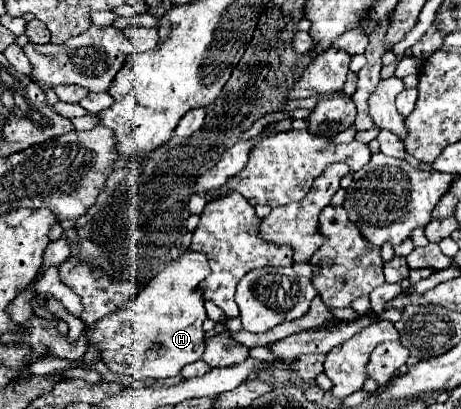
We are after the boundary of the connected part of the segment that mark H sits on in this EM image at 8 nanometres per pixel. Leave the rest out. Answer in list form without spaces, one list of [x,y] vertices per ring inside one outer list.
[[[185,249],[157,277],[153,277],[119,311],[87,329],[87,343],[101,351],[101,361],[119,375],[175,377],[183,365],[201,359],[205,349],[203,321],[207,319],[199,283],[209,275],[203,251]]]

